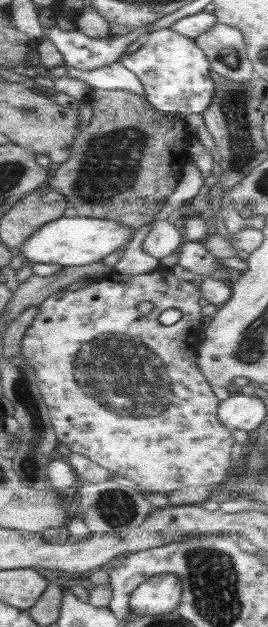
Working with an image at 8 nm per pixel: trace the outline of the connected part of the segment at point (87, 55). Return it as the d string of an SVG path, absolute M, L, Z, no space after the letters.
M151 23L138 27L125 36L92 39L79 30L63 31L57 24L42 31L61 53L64 63L82 71L94 71L118 62L123 52L141 36L150 34Z

